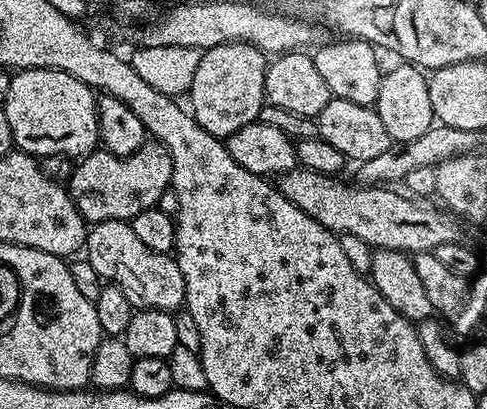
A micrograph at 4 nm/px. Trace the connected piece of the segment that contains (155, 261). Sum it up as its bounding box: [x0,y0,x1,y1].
[84,221,185,312]

